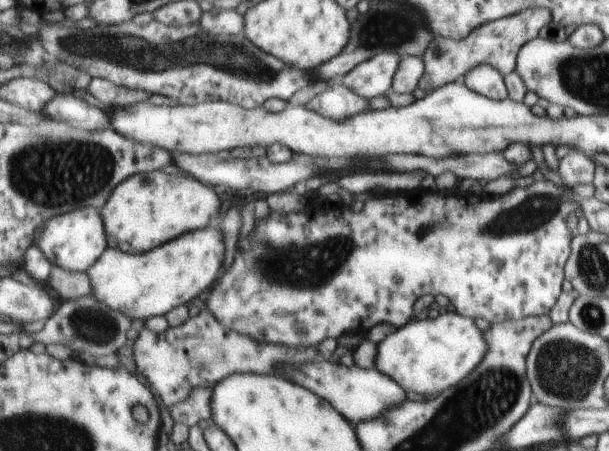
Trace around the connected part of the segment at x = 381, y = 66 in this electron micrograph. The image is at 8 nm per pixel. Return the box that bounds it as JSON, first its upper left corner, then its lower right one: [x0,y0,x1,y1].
[342,53,401,99]

